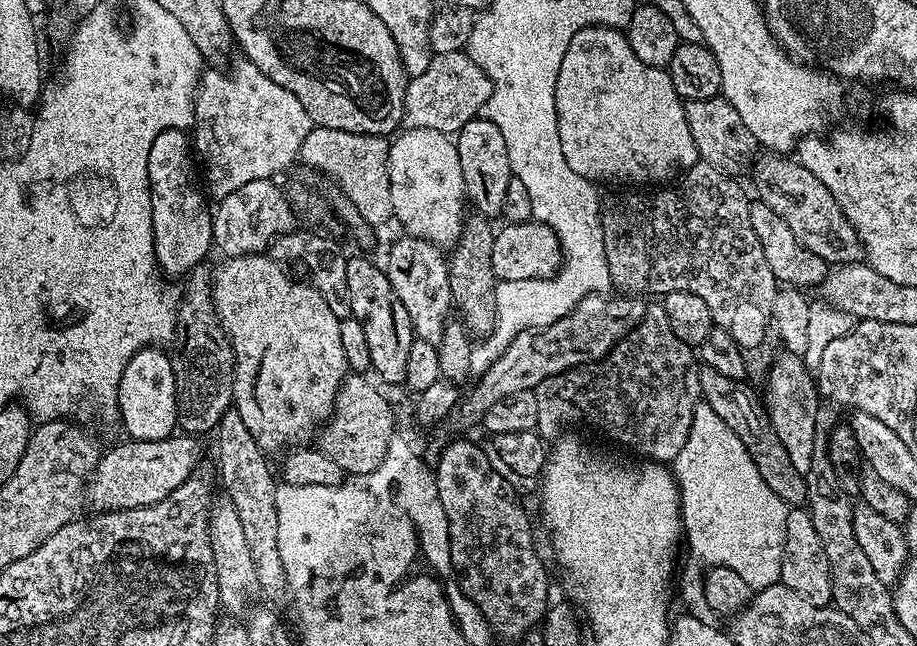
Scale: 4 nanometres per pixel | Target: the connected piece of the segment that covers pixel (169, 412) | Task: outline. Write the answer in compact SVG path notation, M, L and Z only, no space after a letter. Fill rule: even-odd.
M149 346L136 351L122 372L118 386L117 415L120 416L125 435L140 441L161 441L175 433L180 418L176 379L173 364L167 351Z

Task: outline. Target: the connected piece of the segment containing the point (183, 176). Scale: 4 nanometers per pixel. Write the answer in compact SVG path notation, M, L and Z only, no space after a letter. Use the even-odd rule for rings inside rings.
M183 129L164 130L152 140L144 165L151 194L152 244L157 267L172 276L187 275L205 261L204 256L213 247L212 212L206 204L189 135Z

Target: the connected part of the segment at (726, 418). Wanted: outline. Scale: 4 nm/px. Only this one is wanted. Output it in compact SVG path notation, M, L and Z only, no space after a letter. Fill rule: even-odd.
M704 366L700 370L700 395L703 403L710 406L710 410L714 410L714 414L718 414L718 418L722 418L722 422L726 422L726 426L730 426L730 430L734 430L734 434L738 434L738 438L742 442L742 446L746 446L746 450L750 454L750 458L754 458L754 466L758 466L758 474L762 474L762 482L766 482L766 486L770 486L770 490L774 490L774 494L778 494L778 498L782 498L782 502L789 506L804 506L808 504L808 487L804 481L804 473L798 471L790 462L786 450L782 446L782 441L778 439L778 434L774 434L774 426L768 417L768 409L764 407L761 397L751 392L747 383L735 380L734 378L726 378L726 374L718 374L718 370Z

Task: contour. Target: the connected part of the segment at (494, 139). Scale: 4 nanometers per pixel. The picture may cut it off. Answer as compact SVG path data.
M475 118L462 125L454 136L458 150L458 162L462 162L462 178L467 203L473 204L479 215L489 218L500 216L506 185L513 180L510 154L506 154L506 141L502 139L502 130L494 126L487 118Z

